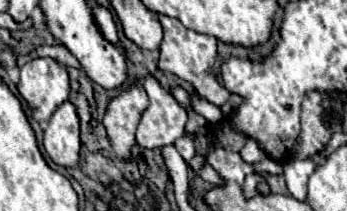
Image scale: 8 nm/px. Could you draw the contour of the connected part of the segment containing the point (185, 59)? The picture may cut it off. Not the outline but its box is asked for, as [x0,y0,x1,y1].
[158,16,230,102]

